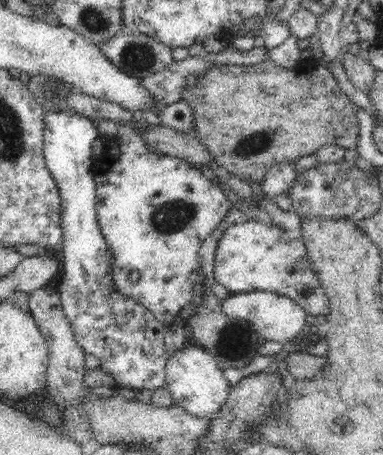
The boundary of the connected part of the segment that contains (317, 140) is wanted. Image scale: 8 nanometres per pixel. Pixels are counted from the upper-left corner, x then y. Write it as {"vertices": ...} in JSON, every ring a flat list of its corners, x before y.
{"vertices":[[266,59,253,66,213,65,197,76,194,86,186,86,180,96,180,100,187,102,193,111,192,135,206,146,214,162,241,180,255,180,261,184,271,166,315,154,322,146,356,148,359,138,358,106,341,91,331,71,317,76,315,72,298,72,295,68,283,68]]}

